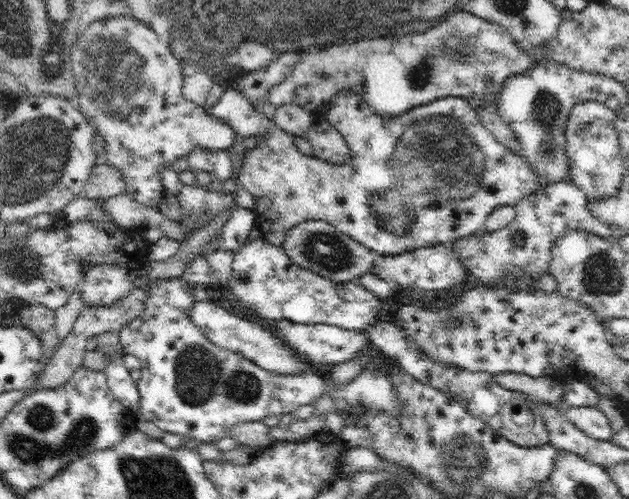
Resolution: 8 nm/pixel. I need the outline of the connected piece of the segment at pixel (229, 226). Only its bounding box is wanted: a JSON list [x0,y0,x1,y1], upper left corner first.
[211,206,256,250]

